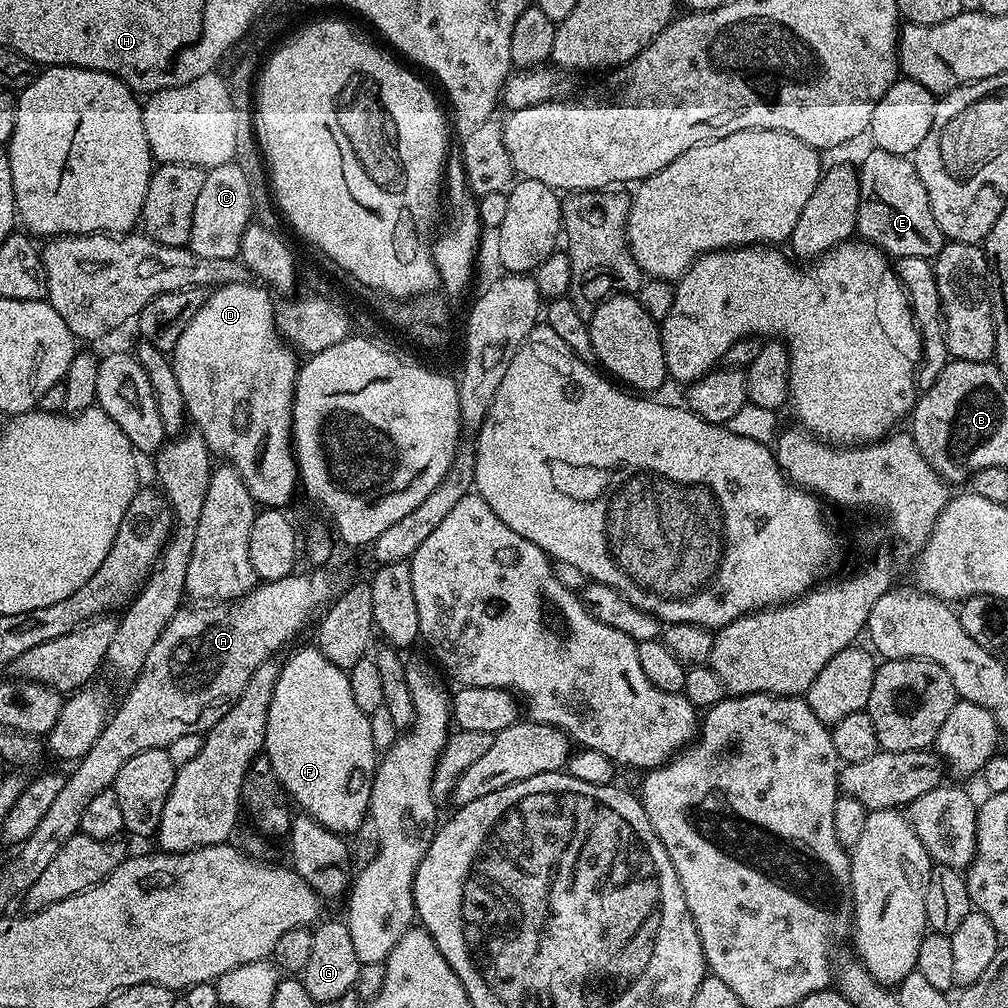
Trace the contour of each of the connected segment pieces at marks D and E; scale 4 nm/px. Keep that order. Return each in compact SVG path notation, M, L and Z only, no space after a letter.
M254 282L222 284L211 289L172 347L170 359L188 407L189 421L202 434L209 453L216 458L221 456L223 463L238 470L257 505L287 509L292 495L298 492L296 454L292 451L292 403L298 356L276 329L272 299L273 293L267 287Z
M873 147L858 164L860 197L856 232L861 241L883 250L892 258L926 258L932 260L944 249L944 231L934 222L930 198L915 163L909 157L890 154Z

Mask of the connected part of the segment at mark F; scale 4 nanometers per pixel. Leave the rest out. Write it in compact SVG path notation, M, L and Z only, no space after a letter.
M300 648L288 661L280 664L274 698L270 698L264 752L291 803L300 807L297 809L314 817L331 832L349 834L358 831L363 824L365 827L372 802L372 775L376 773L378 763L372 722L369 713L358 710L358 702L354 702L347 671L334 666L319 648Z

